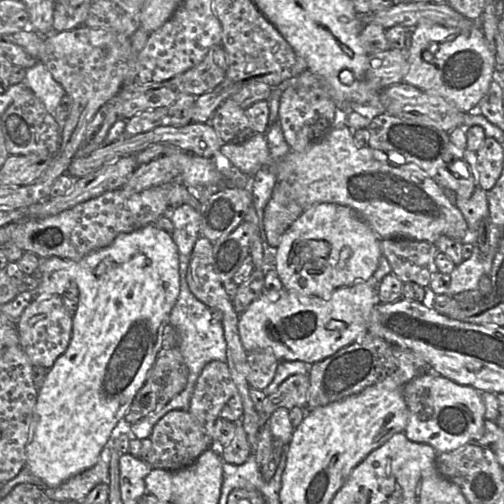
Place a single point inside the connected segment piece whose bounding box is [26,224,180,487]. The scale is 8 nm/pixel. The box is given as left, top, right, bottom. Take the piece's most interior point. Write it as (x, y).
(127, 290)

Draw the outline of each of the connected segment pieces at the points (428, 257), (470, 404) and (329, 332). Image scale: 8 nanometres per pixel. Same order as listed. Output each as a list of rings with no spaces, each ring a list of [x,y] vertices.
[[[410,238],[384,239],[381,251],[391,265],[392,273],[403,283],[415,282],[427,288],[438,272],[435,257],[439,250],[435,243]]]
[[[428,372],[406,383],[402,392],[408,409],[403,433],[410,441],[429,444],[443,453],[470,444],[483,434],[485,405],[477,389]]]
[[[373,280],[341,287],[333,291],[327,299],[283,289],[276,300],[270,300],[262,293],[239,316],[240,339],[248,353],[256,350],[271,350],[279,361],[297,360],[314,364],[332,356],[341,348],[354,343],[359,337],[367,334],[371,312],[379,303],[378,284]]]

